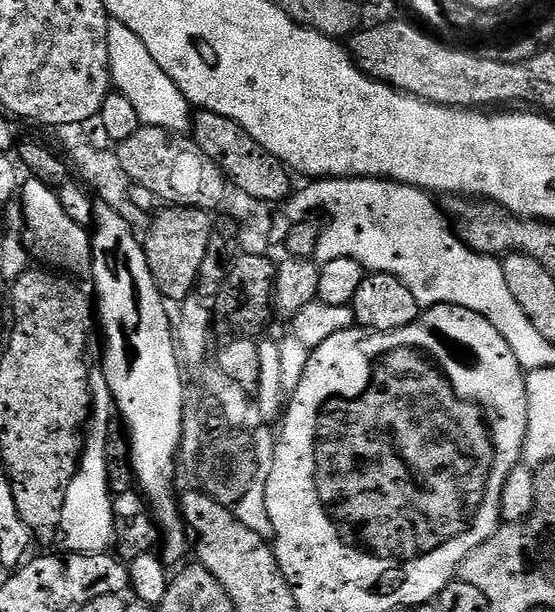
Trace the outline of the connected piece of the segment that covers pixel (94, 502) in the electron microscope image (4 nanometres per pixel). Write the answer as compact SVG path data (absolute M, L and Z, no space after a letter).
M98 416L92 417L85 427L83 455L79 457L79 467L69 484L69 492L65 492L65 508L61 508L59 534L64 551L88 554L102 549L107 552L116 541L111 470L107 466L107 433L110 430L110 420Z

